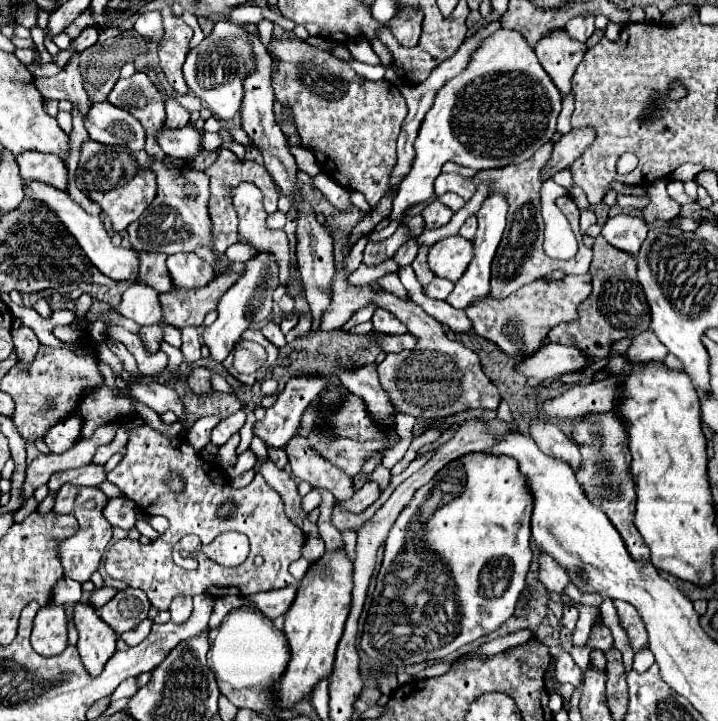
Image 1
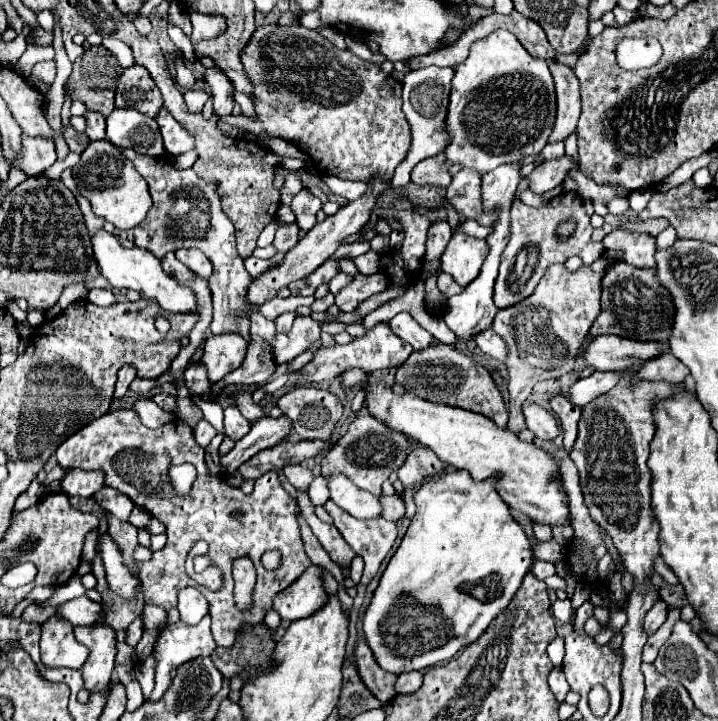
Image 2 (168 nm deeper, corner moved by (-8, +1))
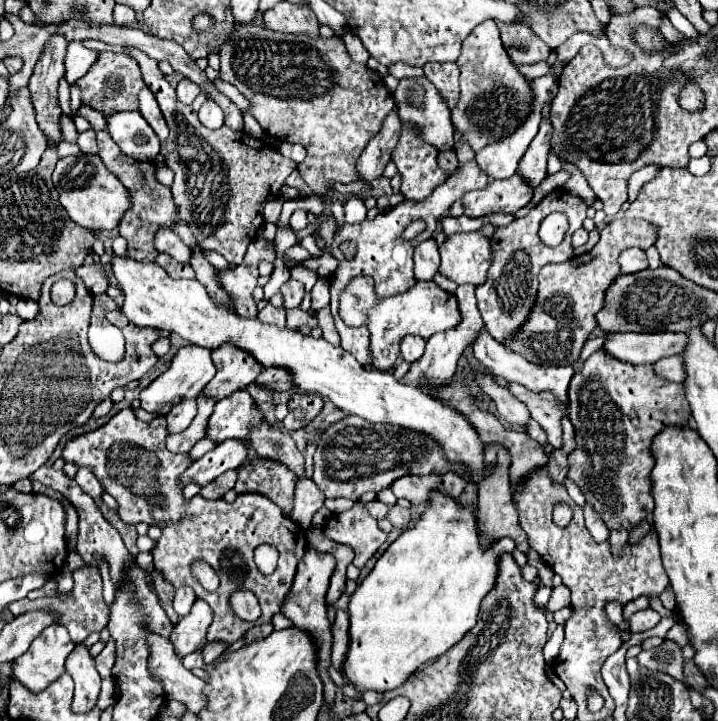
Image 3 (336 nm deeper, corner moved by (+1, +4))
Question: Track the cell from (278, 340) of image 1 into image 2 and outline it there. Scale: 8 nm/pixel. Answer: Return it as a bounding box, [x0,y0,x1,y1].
[275,312,295,332]

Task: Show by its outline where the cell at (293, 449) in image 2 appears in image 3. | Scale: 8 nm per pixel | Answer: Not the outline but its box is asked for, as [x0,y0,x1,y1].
[234,457,296,517]

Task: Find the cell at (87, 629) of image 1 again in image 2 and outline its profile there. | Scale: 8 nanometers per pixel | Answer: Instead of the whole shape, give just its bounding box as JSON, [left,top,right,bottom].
[75,624,115,692]

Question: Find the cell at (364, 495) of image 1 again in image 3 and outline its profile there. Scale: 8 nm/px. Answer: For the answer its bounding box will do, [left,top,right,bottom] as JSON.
[386,503,410,529]

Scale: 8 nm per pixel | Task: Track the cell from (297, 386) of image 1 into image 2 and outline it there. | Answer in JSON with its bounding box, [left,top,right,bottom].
[221,416,293,474]

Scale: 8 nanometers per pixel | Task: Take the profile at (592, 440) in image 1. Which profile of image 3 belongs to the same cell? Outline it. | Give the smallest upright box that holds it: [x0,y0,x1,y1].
[568,351,690,531]

